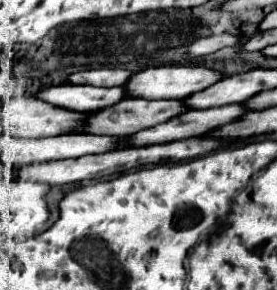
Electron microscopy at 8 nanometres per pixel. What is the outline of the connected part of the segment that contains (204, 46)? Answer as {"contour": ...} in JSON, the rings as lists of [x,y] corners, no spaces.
{"contour":[[[223,33],[223,35],[211,35],[211,37],[205,37],[205,39],[199,39],[195,43],[189,45],[189,53],[195,55],[195,57],[203,57],[203,55],[209,55],[209,53],[215,53],[219,49],[225,49],[225,47],[233,47],[237,45],[239,39],[229,35],[229,33]]]}

